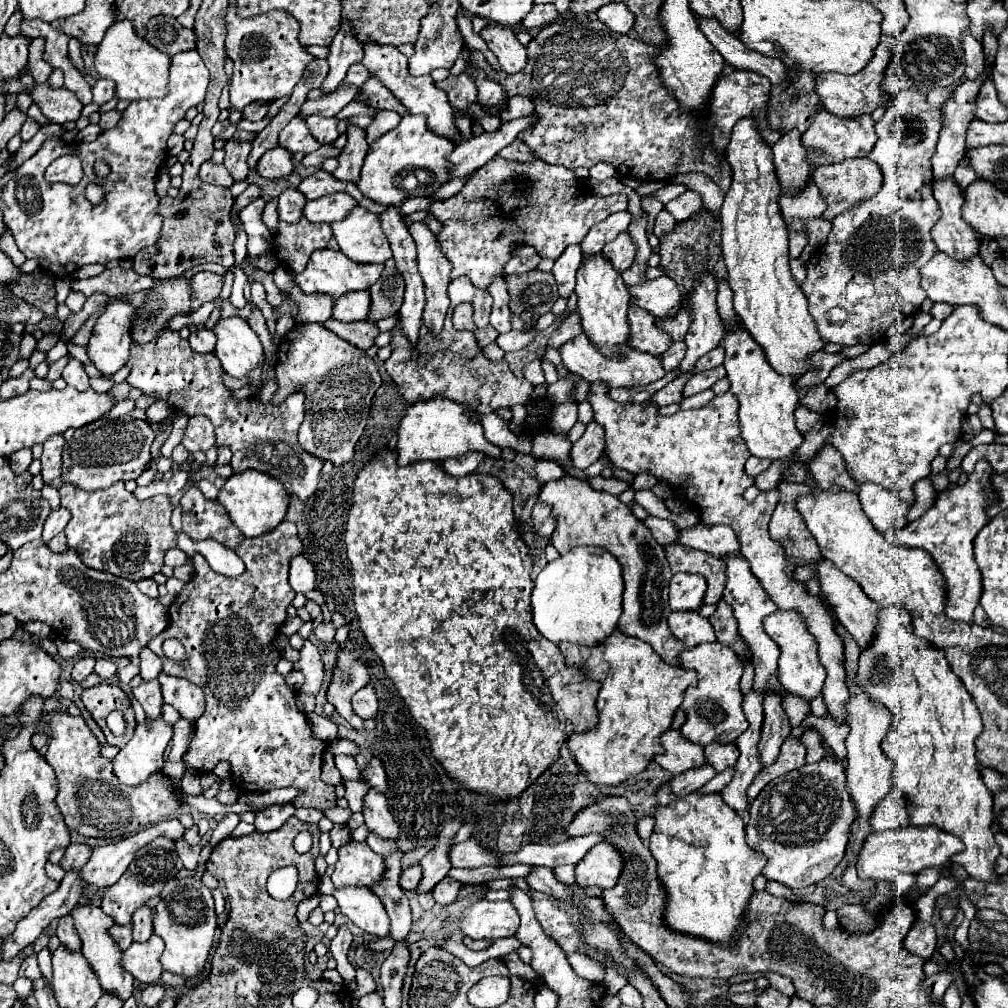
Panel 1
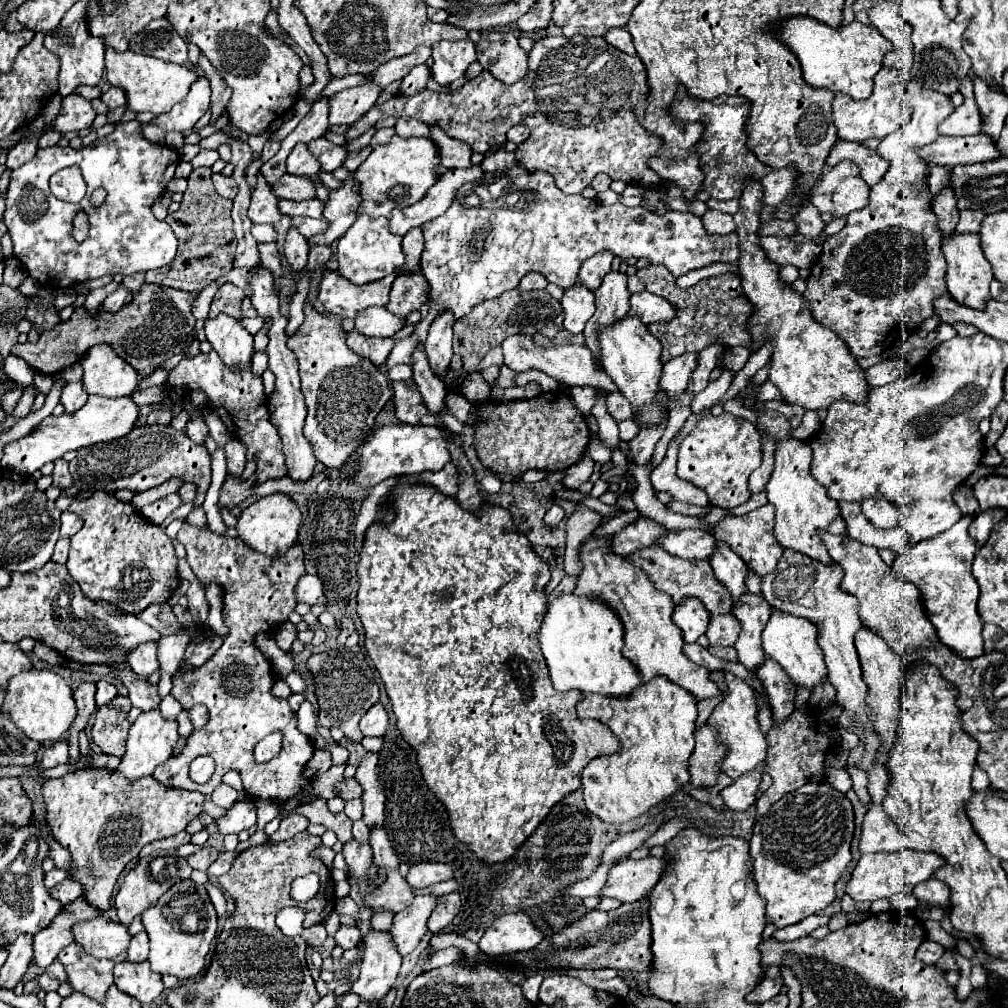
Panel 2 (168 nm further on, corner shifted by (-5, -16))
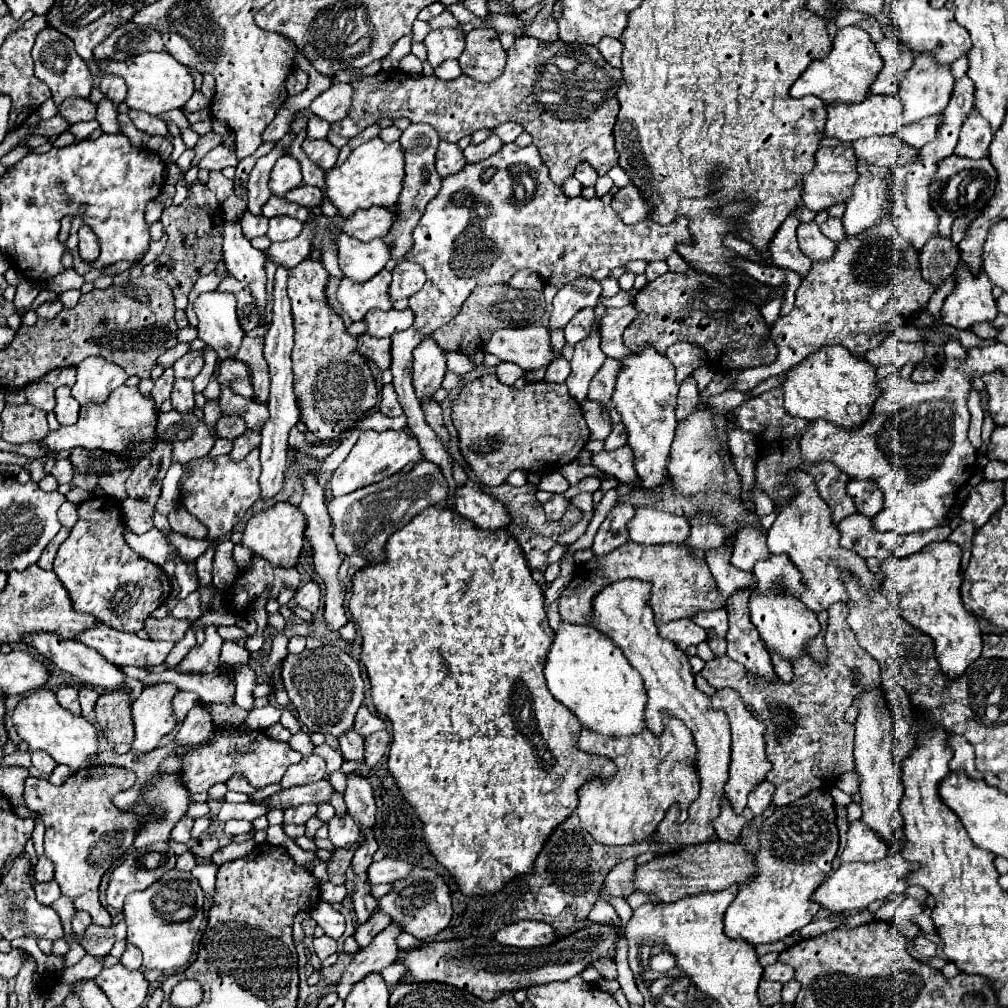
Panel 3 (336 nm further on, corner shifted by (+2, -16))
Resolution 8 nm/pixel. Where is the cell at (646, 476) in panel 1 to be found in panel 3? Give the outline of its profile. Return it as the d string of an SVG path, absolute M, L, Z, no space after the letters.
M605 358L603 366L599 368L599 372L595 374L595 378L591 380L591 386L589 386L589 396L593 400L599 400L601 404L607 404L607 400L612 397L620 366L619 360Z

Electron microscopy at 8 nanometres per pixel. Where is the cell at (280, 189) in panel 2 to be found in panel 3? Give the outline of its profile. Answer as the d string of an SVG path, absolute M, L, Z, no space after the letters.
M299 186L293 192L287 192L285 198L291 200L291 202L295 202L295 204L299 204L299 206L315 208L315 206L321 206L323 192L319 188L315 188L315 186Z

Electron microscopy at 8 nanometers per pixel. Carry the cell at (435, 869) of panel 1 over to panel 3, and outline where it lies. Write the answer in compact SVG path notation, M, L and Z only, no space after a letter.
M389 924L389 928L383 930L379 936L375 936L375 940L367 948L359 950L355 960L349 964L349 968L345 970L345 974L337 982L337 994L341 1000L345 1000L349 996L351 988L359 980L363 980L363 976L367 976L371 972L381 972L385 966L389 966L397 960L399 948L395 944L395 938L401 932L403 930L397 928L395 924Z

